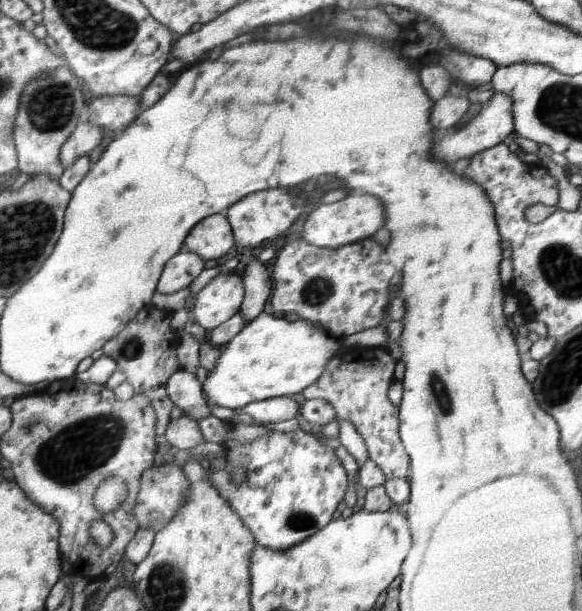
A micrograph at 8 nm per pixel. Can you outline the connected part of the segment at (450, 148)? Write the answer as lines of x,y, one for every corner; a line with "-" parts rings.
495,93
487,103
483,104
479,114
463,128
446,131
441,135
439,142
434,144
434,160
444,160
452,165
462,158
472,157
482,150
502,143
509,134
514,132
512,108
513,101
505,93

